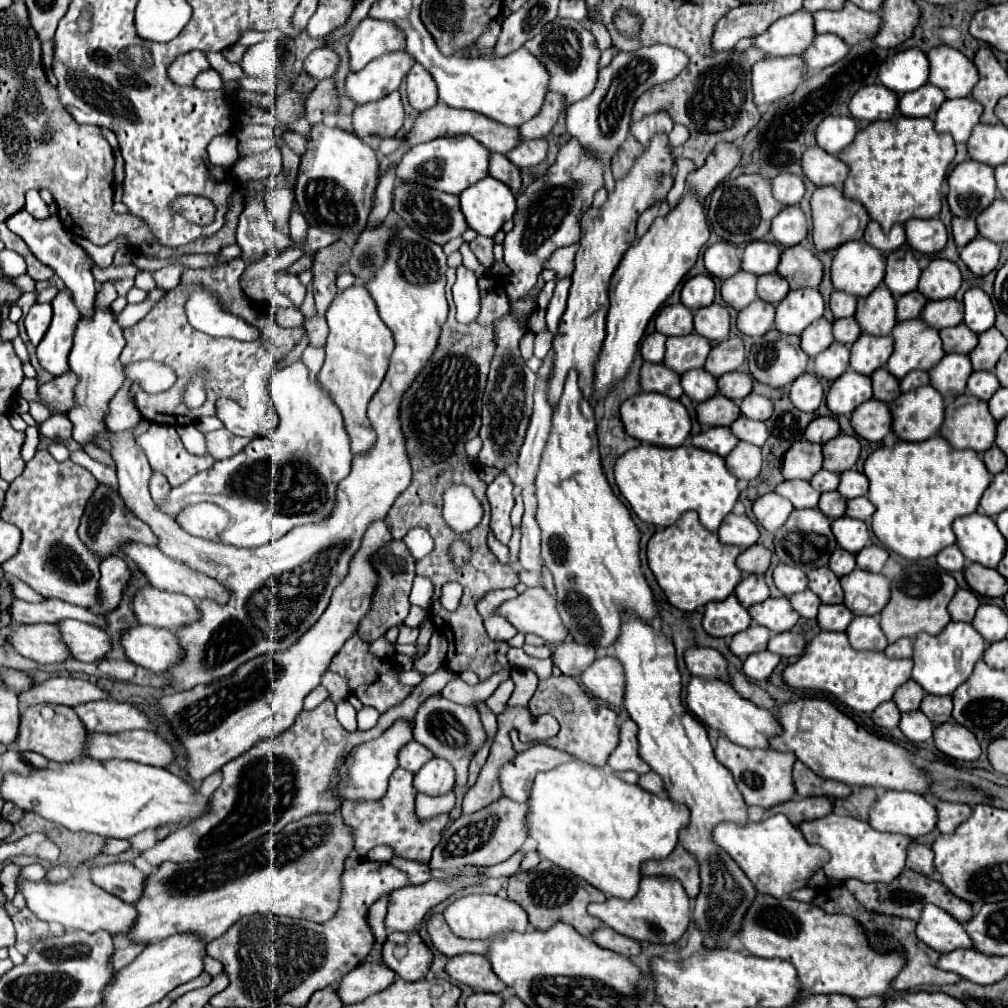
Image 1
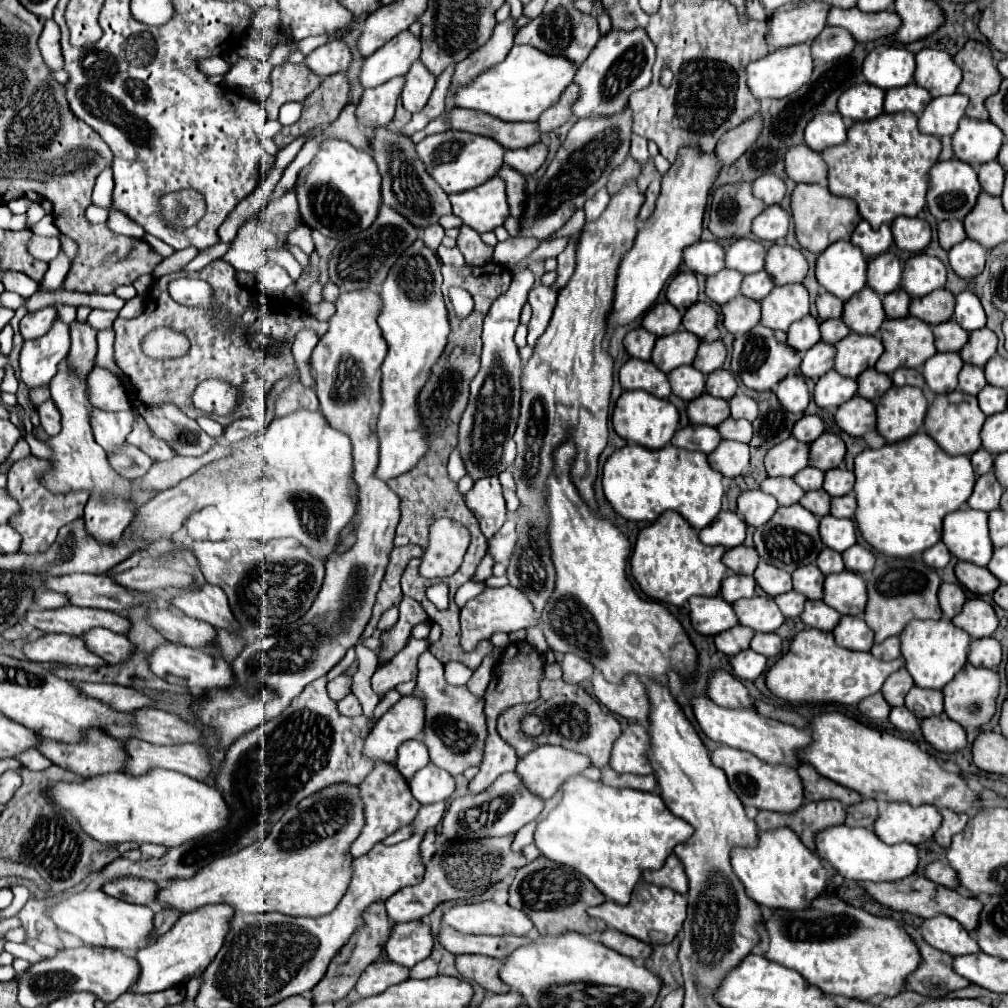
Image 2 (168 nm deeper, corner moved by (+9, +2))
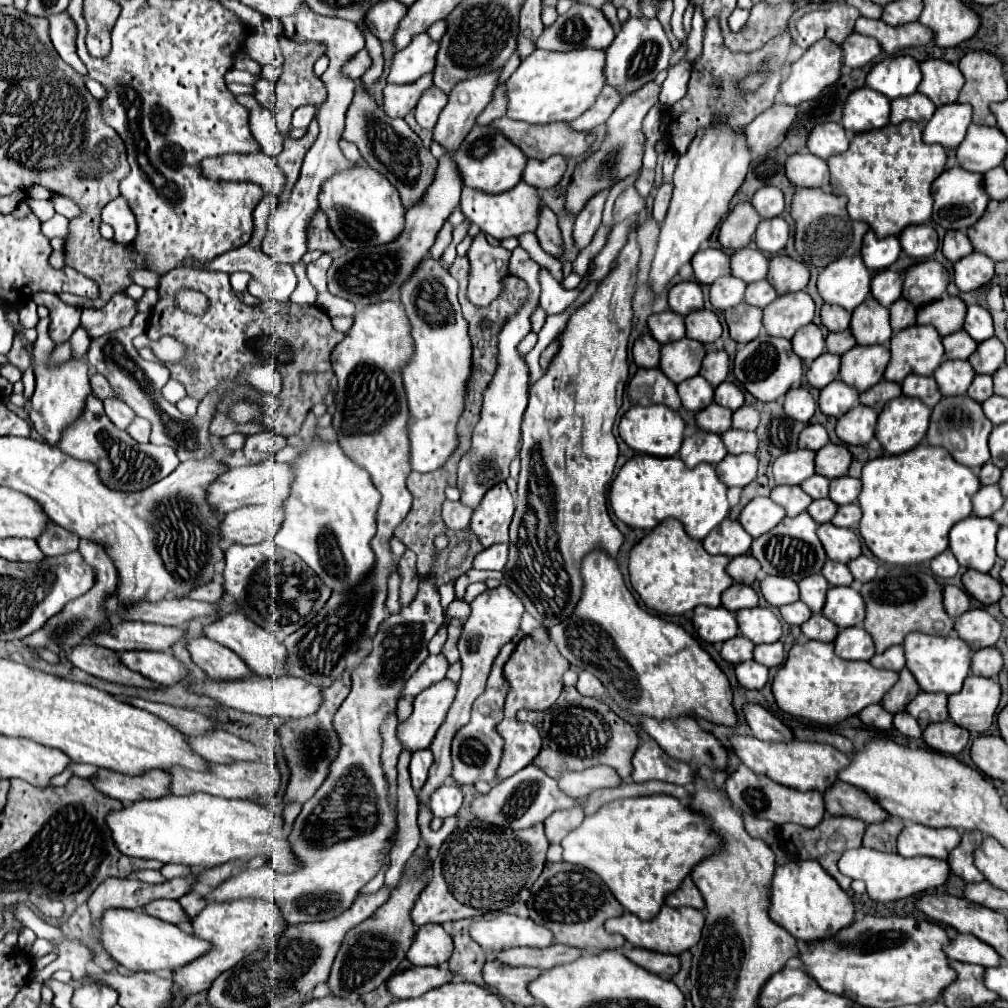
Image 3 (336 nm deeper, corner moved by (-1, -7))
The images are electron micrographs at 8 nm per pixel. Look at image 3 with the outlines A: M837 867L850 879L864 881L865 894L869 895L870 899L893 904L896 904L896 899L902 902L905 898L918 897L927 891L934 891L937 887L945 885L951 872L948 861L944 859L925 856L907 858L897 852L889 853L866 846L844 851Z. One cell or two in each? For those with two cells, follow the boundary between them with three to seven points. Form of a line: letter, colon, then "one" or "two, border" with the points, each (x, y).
A: one

